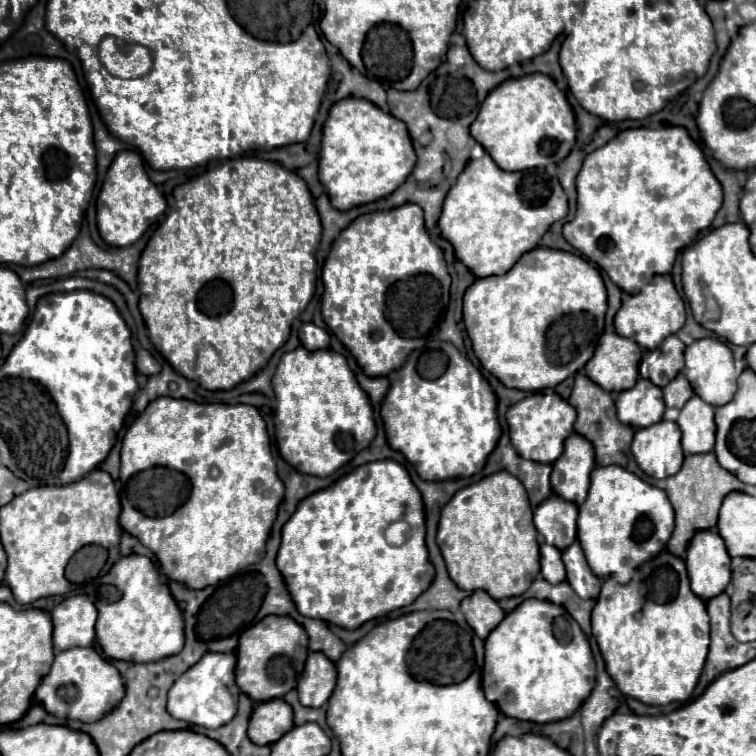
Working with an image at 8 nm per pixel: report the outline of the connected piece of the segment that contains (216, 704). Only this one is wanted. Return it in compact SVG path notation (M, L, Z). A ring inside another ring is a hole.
M205 653L189 671L185 671L169 689L169 699L167 699L167 711L181 721L187 721L191 725L207 727L207 729L217 729L233 715L237 713L237 697L239 697L239 687L235 683L235 655L233 653Z

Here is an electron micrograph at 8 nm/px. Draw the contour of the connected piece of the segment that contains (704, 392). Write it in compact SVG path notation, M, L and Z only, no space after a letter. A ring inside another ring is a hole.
M705 337L705 339L697 339L693 341L687 349L685 349L685 369L683 375L689 379L693 391L705 399L711 405L725 405L733 399L735 391L737 391L737 371L733 365L733 353L731 349L713 337Z

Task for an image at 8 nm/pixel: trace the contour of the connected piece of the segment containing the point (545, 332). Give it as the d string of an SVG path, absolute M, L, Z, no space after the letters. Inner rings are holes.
M547 247L527 251L505 275L475 279L463 297L463 323L483 369L493 373L505 387L521 391L557 387L561 381L583 369L595 351L593 337L597 345L597 339L603 333L605 311L607 293L601 273L579 255Z

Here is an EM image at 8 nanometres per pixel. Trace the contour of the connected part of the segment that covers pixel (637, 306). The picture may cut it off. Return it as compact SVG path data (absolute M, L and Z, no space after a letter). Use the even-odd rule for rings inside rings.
M671 273L655 275L641 293L625 293L621 290L622 303L615 315L615 331L633 339L643 349L655 349L667 335L673 335L685 325L685 303L673 285Z

